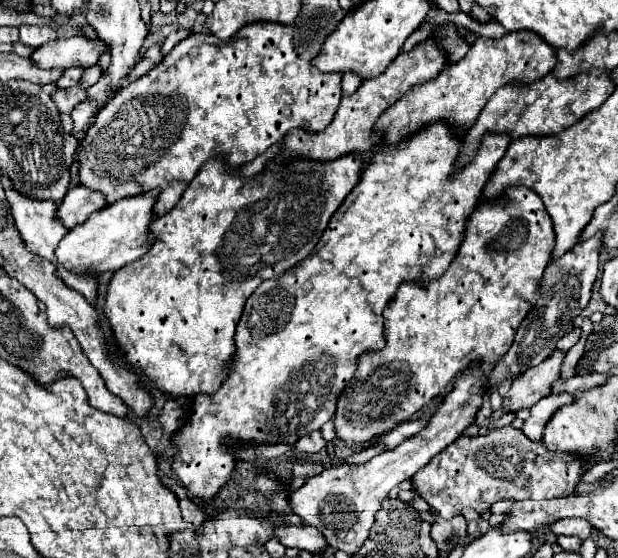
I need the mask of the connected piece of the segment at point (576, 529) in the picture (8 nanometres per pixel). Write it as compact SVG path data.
M566 518L566 520L554 522L552 532L554 534L570 534L570 536L578 536L578 538L588 538L592 534L592 524L588 524L586 520L578 520L578 518Z

